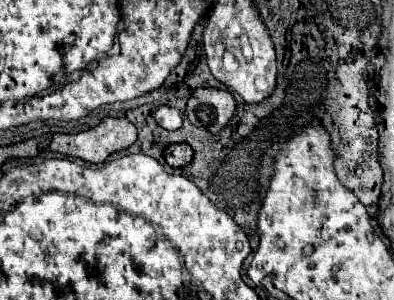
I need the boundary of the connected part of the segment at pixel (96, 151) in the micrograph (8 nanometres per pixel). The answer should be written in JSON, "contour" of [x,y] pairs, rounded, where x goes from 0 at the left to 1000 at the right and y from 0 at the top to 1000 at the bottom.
{"contour":[[[266,393],[251,420],[201,447],[135,447],[124,500],[256,547],[277,513],[327,493],[348,467],[348,427],[322,393]]]}

